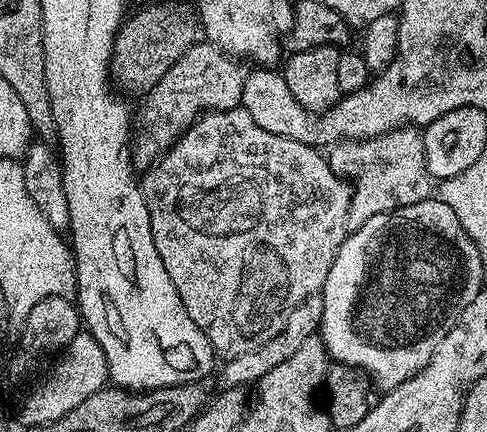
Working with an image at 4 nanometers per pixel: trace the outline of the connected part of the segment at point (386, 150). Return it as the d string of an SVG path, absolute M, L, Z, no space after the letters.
M403 126L369 140L342 142L331 152L334 153L329 153L328 159L332 170L349 180L354 190L348 206L347 229L364 226L376 214L412 206L431 195L432 177L426 169L422 132L417 127Z

